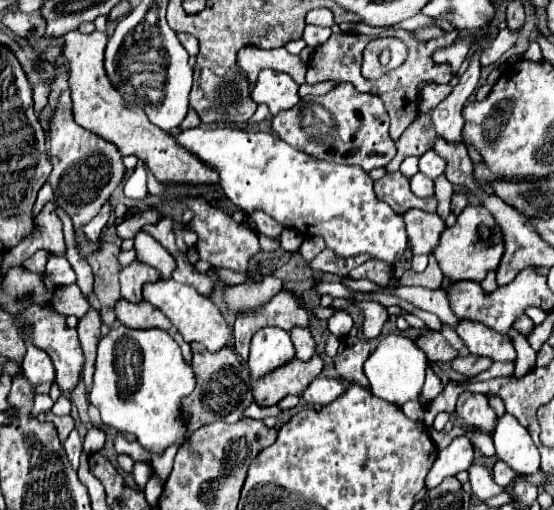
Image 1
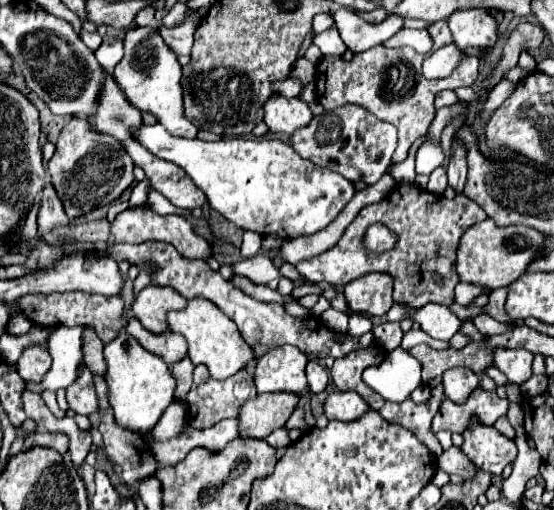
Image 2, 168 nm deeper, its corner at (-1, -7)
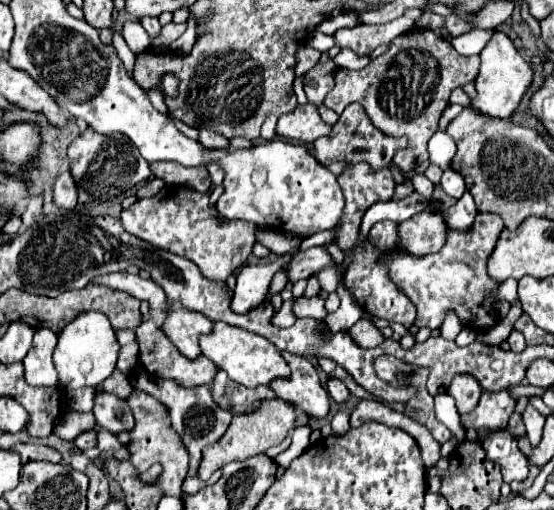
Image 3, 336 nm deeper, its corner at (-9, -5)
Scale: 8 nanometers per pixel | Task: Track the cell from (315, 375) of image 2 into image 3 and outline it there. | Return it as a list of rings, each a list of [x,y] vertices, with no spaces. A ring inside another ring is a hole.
[[[329,376],[329,380],[327,380],[327,392],[335,402],[343,402],[349,396],[349,390],[345,388],[345,384],[339,378],[333,378],[333,376]]]

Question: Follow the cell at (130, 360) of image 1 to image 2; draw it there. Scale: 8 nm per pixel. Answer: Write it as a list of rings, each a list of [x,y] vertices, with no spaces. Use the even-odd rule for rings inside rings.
[[[127,332],[105,344],[103,354],[107,360],[105,380],[109,384],[109,400],[117,424],[133,432],[145,434],[157,424],[165,408],[175,400],[175,378],[171,376],[171,368],[159,356],[151,356],[151,352],[143,350],[133,336],[127,336]]]

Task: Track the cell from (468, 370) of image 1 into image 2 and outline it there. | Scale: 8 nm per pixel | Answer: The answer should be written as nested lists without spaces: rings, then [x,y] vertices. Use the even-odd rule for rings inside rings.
[[[455,366],[443,374],[443,390],[451,402],[457,402],[457,404],[467,402],[469,394],[477,386],[479,386],[479,376],[469,368]]]

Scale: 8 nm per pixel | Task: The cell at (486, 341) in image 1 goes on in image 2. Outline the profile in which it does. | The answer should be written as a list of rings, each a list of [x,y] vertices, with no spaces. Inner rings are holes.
[[[497,348],[493,358],[495,358],[493,360],[495,368],[499,368],[513,384],[521,386],[523,382],[527,382],[533,376],[533,370],[531,370],[533,354],[523,348],[517,348],[517,350]]]

